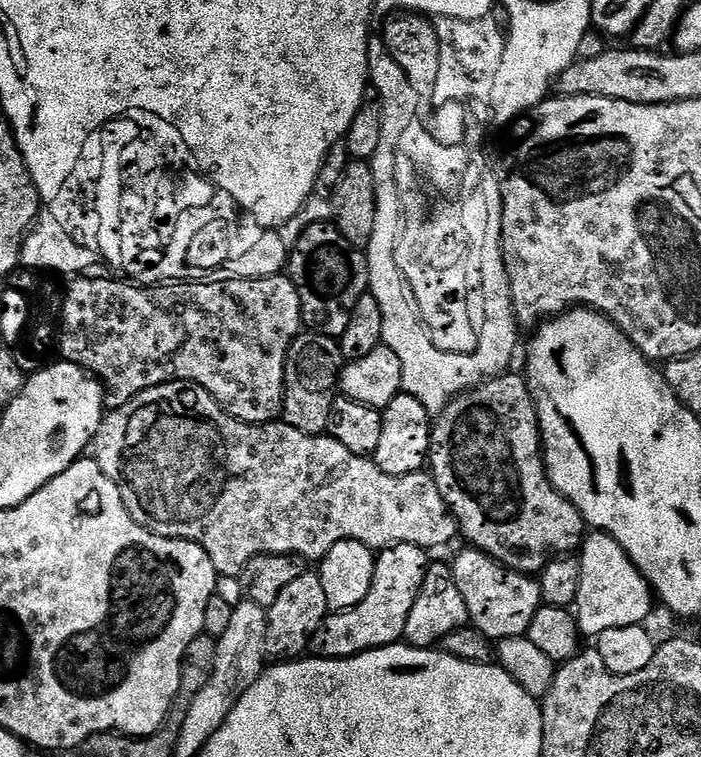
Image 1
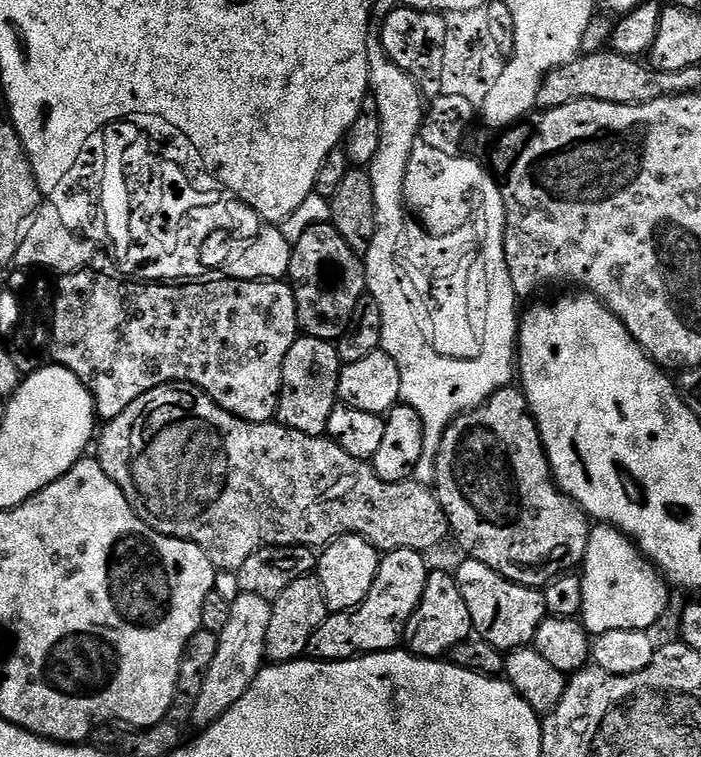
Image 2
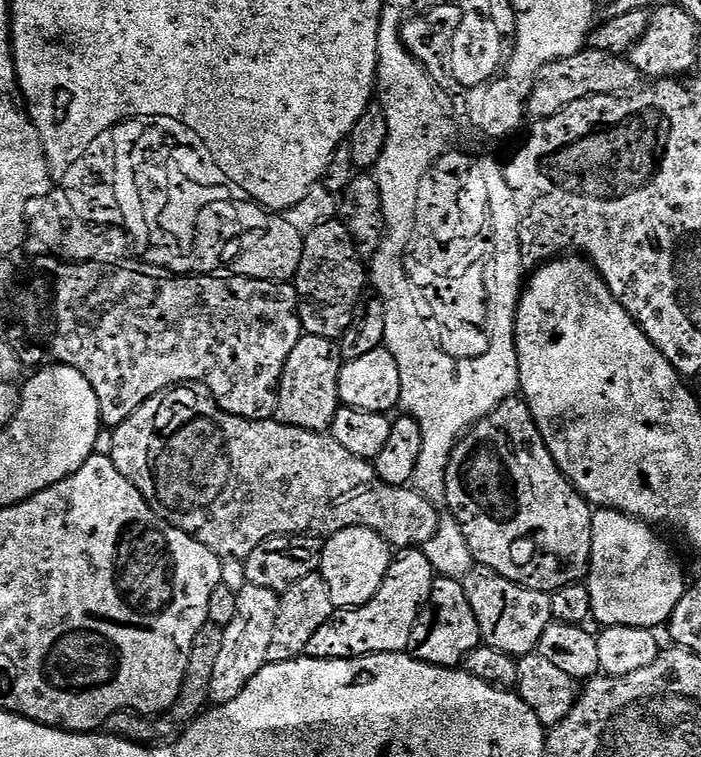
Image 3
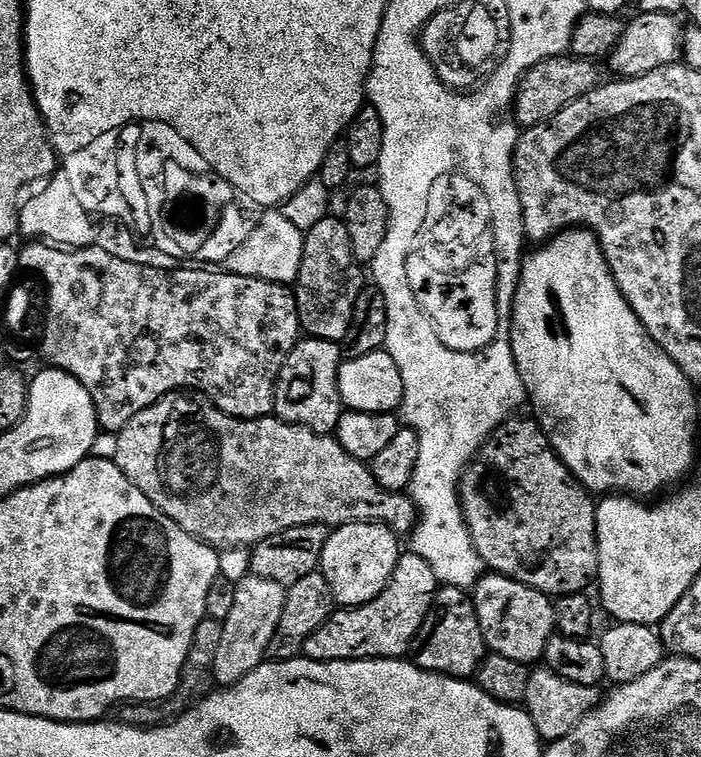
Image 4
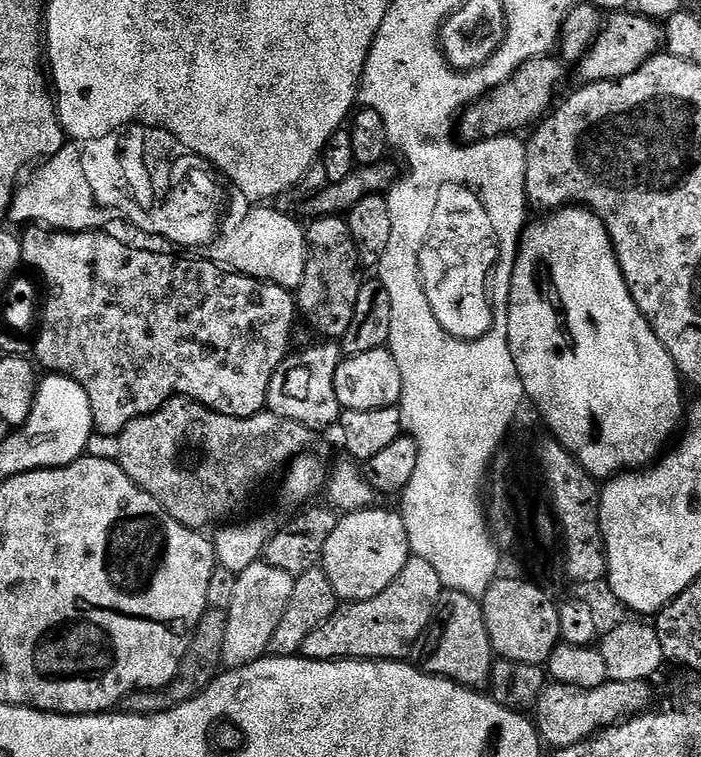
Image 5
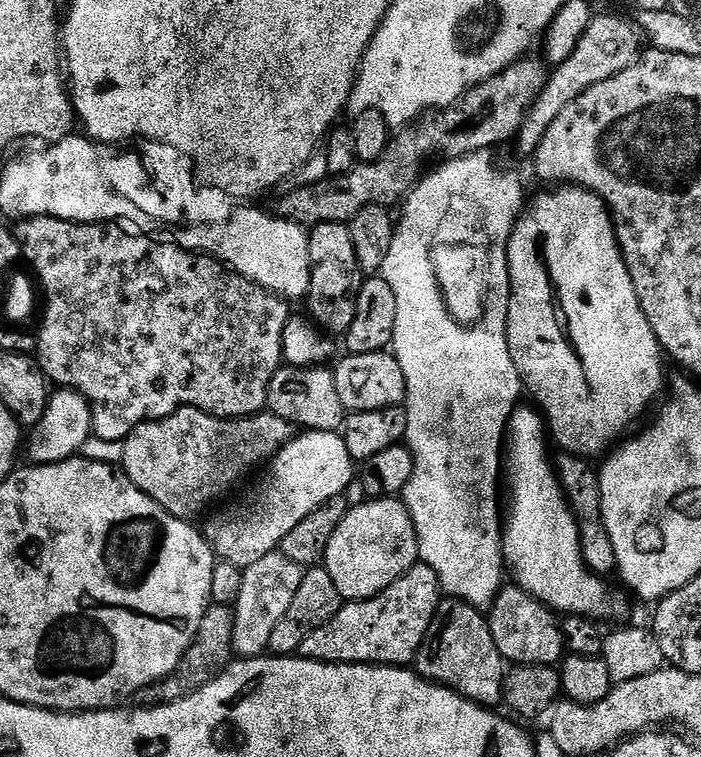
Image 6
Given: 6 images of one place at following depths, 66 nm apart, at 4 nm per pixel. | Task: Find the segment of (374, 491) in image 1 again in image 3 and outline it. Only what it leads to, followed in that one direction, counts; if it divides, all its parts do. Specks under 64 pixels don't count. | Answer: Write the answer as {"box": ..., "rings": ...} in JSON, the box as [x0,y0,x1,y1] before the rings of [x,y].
{"box":[110,386,438,562],"rings":[[[177,386],[167,388],[165,392],[154,394],[154,398],[150,398],[145,404],[138,406],[138,410],[134,410],[134,414],[130,414],[130,418],[126,418],[126,422],[122,422],[111,433],[112,449],[110,449],[110,455],[113,466],[135,486],[138,494],[142,494],[144,501],[150,505],[152,512],[161,522],[169,528],[177,528],[190,534],[190,538],[202,542],[202,546],[206,546],[206,550],[210,550],[216,556],[242,562],[250,554],[250,550],[254,550],[254,546],[262,546],[262,542],[266,542],[271,536],[307,536],[311,534],[317,538],[327,538],[338,530],[346,530],[354,526],[374,530],[396,550],[420,548],[426,542],[430,542],[430,538],[436,533],[438,512],[432,509],[433,501],[429,497],[422,492],[417,492],[412,486],[399,488],[382,482],[382,478],[378,478],[375,467],[369,461],[354,458],[354,454],[350,454],[350,450],[338,446],[338,442],[330,434],[311,432],[289,424],[281,424],[275,418],[271,420],[238,418],[234,414],[223,412],[211,399],[205,398],[203,395],[200,397],[196,392],[199,391],[192,386]]]}

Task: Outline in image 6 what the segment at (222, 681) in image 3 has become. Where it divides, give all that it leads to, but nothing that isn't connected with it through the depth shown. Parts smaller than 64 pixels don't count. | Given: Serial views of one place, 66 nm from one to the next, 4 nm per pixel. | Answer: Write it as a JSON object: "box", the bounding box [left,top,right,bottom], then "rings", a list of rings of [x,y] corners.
{"box":[232,550,305,658],"rings":[[[279,550],[266,554],[266,558],[258,558],[258,562],[244,569],[242,594],[238,594],[234,605],[232,650],[237,657],[260,658],[268,652],[270,634],[274,634],[274,626],[278,626],[286,610],[290,610],[290,602],[294,602],[294,594],[298,594],[304,574],[305,569],[290,562],[290,558],[286,558]]]}

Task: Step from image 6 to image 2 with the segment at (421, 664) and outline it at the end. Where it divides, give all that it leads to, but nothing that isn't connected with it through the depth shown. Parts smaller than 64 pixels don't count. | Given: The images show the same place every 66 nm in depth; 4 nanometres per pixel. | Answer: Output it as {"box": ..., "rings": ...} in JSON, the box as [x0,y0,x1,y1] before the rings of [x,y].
{"box":[407,571,472,658],"rings":[[[429,571],[426,578],[426,590],[422,594],[422,602],[408,623],[407,651],[414,656],[444,658],[451,653],[452,649],[457,648],[472,635],[470,610],[466,610],[466,602],[462,598],[462,590],[458,590],[455,575],[451,571]]]}

